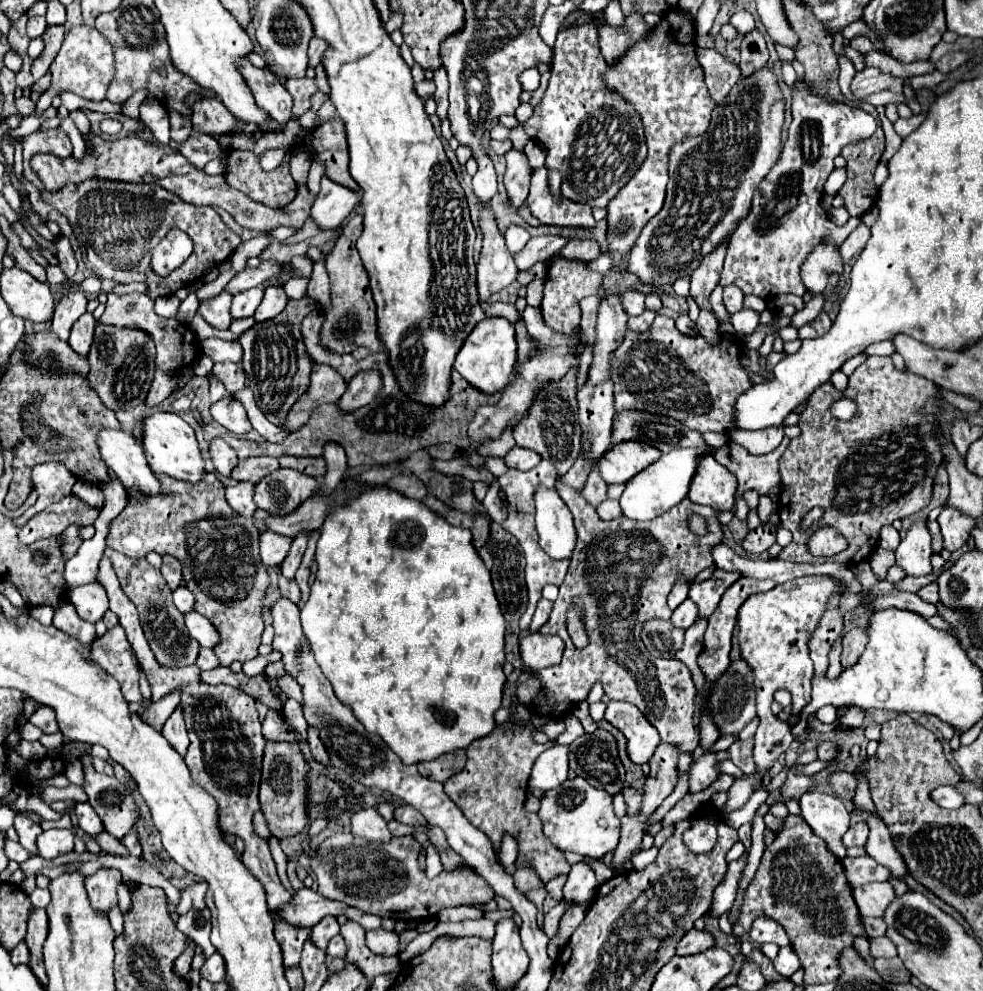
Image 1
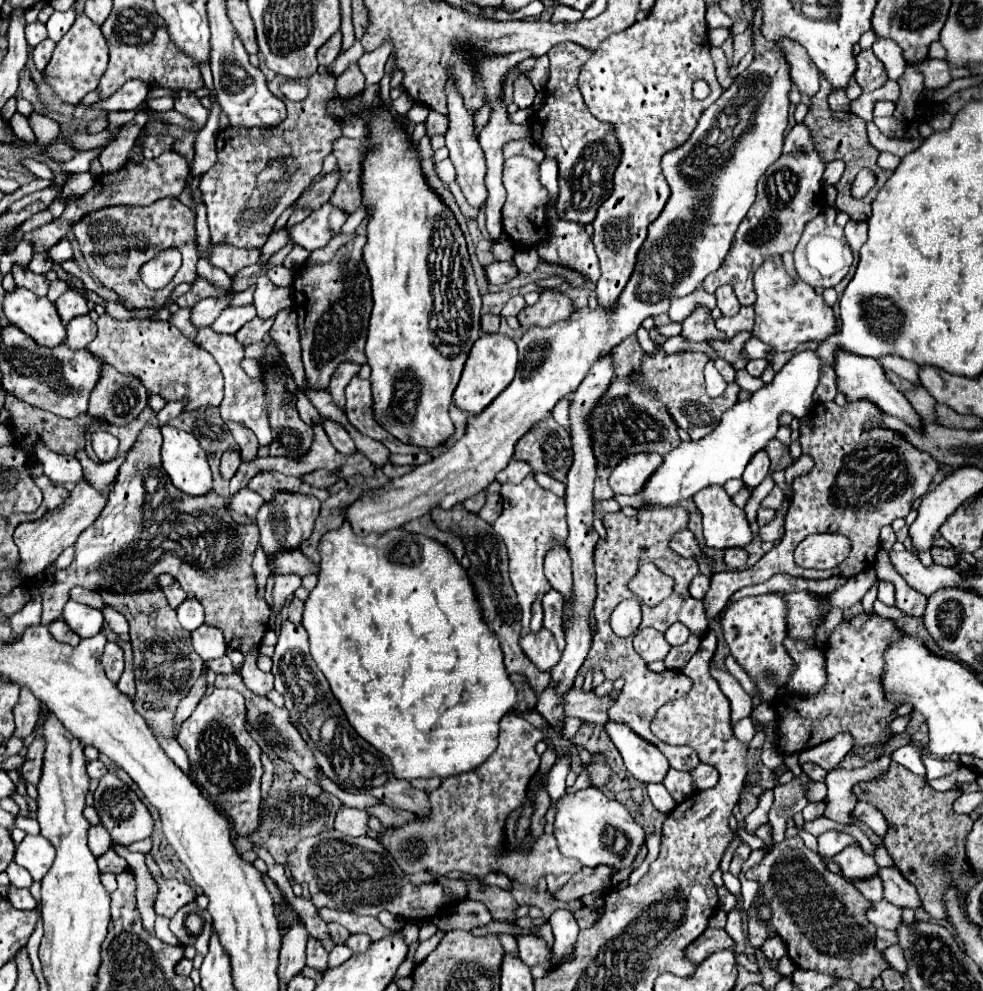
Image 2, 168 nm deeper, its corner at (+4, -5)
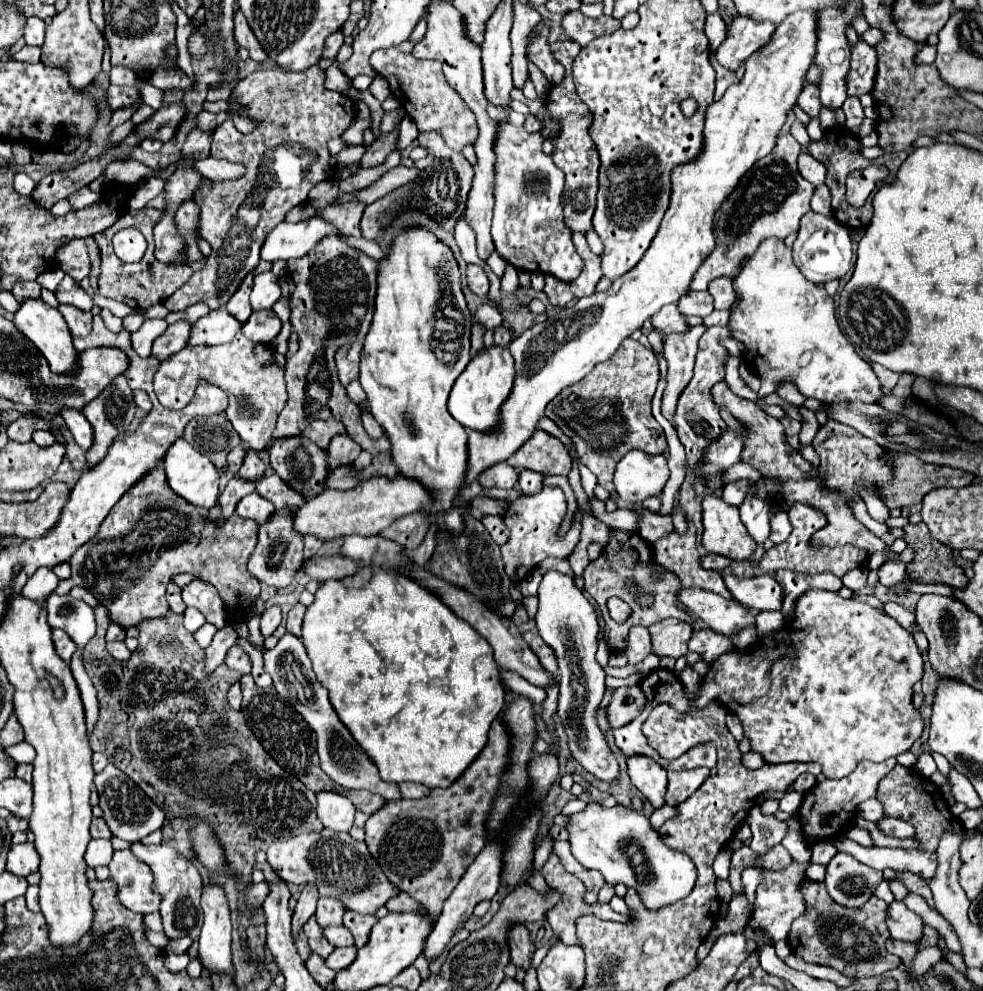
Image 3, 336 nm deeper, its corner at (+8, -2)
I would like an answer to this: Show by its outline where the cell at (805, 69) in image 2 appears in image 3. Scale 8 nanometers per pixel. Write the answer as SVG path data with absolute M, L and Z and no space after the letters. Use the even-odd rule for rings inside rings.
M804 85L800 97L798 97L798 105L810 115L810 117L818 117L820 111L820 99L818 99L818 85Z

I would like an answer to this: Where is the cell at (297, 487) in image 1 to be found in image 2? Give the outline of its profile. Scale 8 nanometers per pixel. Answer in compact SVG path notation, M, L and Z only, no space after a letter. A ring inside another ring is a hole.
M280 492L272 504L264 504L256 516L260 528L260 546L268 560L274 560L278 552L296 550L302 542L306 542L314 530L314 520L318 518L320 502L314 496L296 496Z

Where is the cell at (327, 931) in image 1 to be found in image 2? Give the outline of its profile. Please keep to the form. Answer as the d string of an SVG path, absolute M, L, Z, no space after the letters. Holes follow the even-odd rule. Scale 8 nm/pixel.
M310 938L308 940L308 948L306 948L306 966L318 970L318 972L326 972L328 970L328 952L324 950L324 946Z

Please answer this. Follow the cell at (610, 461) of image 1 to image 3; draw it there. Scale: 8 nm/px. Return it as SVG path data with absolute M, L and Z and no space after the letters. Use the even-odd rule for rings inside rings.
M640 449L628 451L616 465L614 485L626 503L642 503L646 497L660 495L670 477L664 455L648 455Z

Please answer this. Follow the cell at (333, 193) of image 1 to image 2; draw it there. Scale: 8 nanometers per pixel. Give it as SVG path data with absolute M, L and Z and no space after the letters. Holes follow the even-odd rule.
M330 202L322 208L314 210L304 222L294 224L290 230L290 240L308 252L316 248L324 248L336 234L340 234L342 224L346 222L346 214L334 208Z

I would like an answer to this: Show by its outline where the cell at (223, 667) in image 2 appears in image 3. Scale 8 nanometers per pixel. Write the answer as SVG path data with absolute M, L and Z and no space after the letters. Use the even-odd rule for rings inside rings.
M234 645L234 647L228 651L224 663L226 663L230 669L242 673L242 675L250 673L250 659L248 659L248 655L246 655L238 645Z

